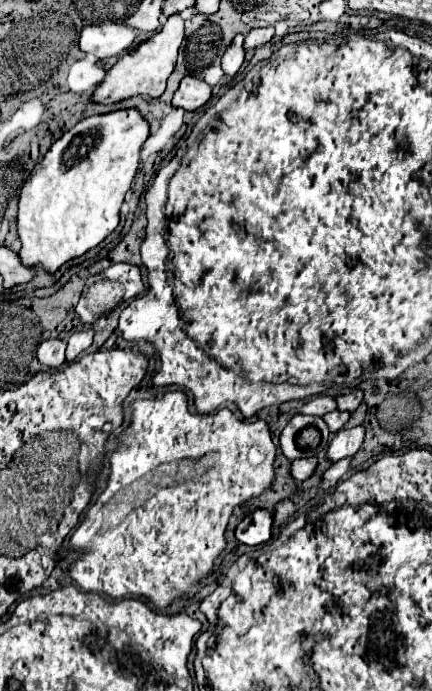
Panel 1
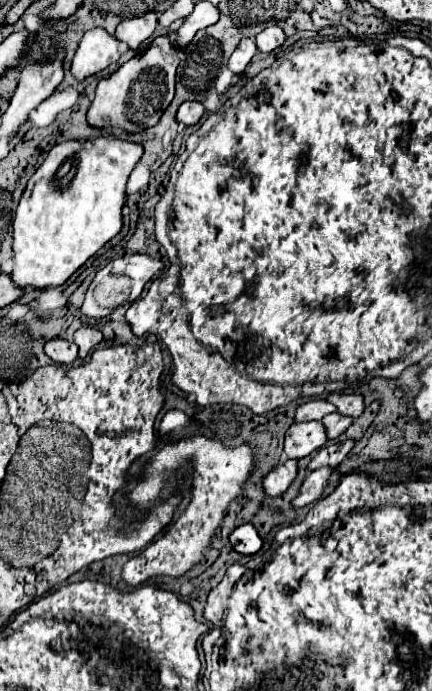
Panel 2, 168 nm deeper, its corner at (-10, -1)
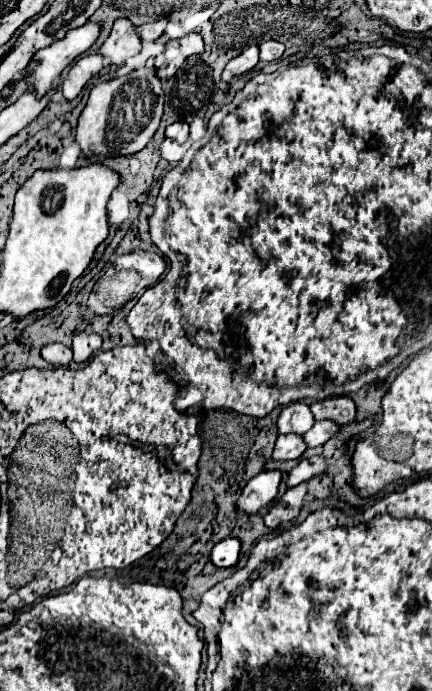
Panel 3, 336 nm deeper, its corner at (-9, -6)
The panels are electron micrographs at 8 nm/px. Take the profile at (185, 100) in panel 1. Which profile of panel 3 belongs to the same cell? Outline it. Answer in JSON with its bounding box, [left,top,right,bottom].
[165,122,189,144]

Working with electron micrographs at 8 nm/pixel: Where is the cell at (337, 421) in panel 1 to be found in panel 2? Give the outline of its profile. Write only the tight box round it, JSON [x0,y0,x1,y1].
[320,413,352,439]

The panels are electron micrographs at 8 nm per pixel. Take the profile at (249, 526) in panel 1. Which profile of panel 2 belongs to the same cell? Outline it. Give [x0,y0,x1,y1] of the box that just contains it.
[230,523,262,555]

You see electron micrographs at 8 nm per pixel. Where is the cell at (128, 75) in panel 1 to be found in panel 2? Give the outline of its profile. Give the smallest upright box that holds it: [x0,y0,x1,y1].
[86,35,180,133]

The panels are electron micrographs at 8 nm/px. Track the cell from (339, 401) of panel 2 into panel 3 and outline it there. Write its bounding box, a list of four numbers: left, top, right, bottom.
[311,396,357,426]

